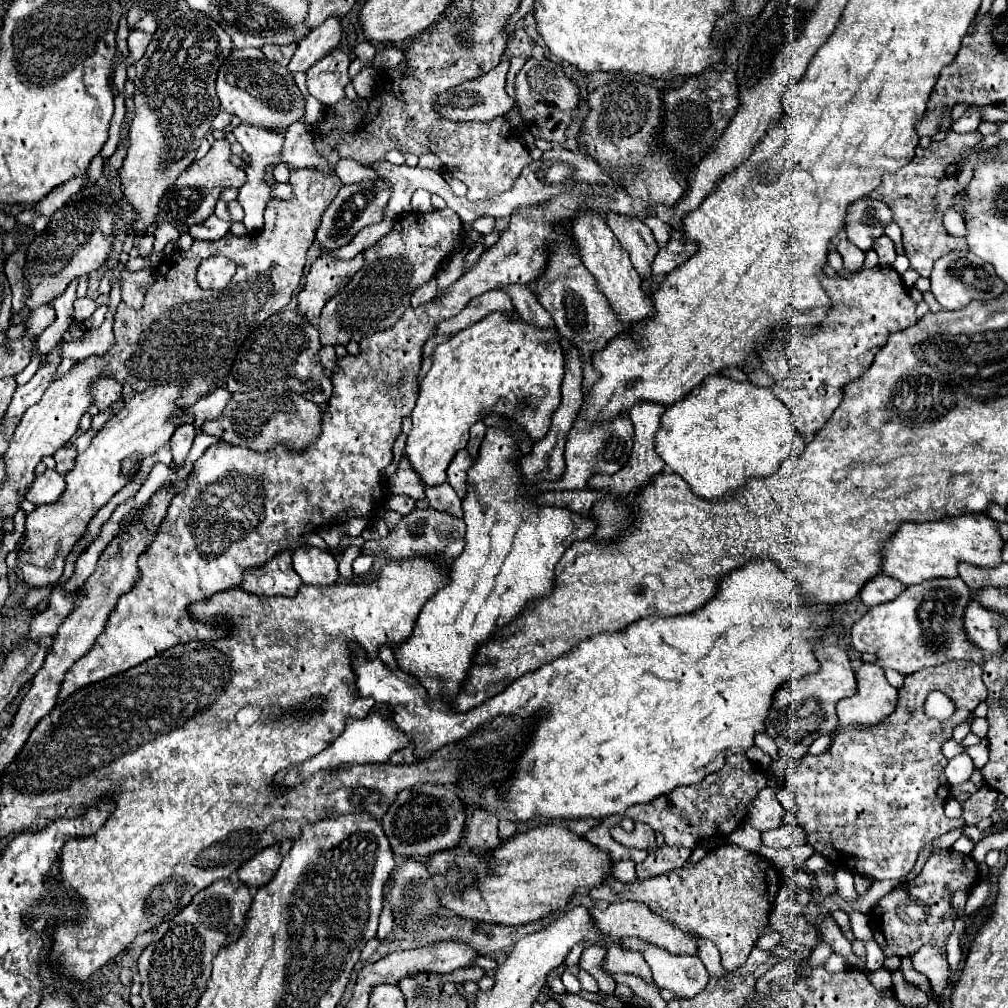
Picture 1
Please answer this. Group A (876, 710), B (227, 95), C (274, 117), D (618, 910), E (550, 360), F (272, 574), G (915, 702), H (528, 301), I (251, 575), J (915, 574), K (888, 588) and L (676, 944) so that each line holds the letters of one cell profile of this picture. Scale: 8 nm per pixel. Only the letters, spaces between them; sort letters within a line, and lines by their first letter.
A
B C
D L
E
F I
G
H
J
K

